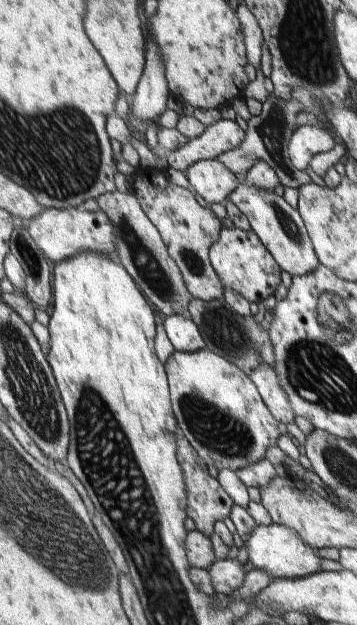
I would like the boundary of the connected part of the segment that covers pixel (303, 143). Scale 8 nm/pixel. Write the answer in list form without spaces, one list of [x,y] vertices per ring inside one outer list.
[[[310,125],[297,126],[287,145],[287,153],[291,165],[295,169],[305,171],[309,167],[311,157],[317,153],[333,149],[333,139],[329,131]]]

